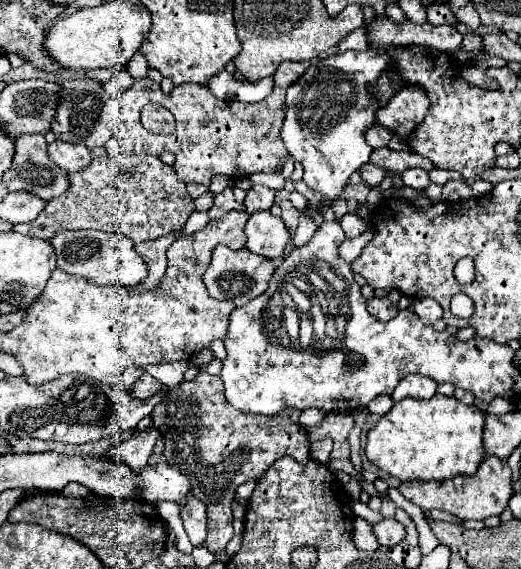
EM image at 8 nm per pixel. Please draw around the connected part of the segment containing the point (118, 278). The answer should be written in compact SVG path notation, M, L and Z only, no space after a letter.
M62 231L56 233L50 243L56 249L58 257L58 269L80 275L88 283L94 285L138 285L148 277L148 267L144 265L144 259L140 253L136 253L134 243L126 235L118 233L106 233L106 231Z

